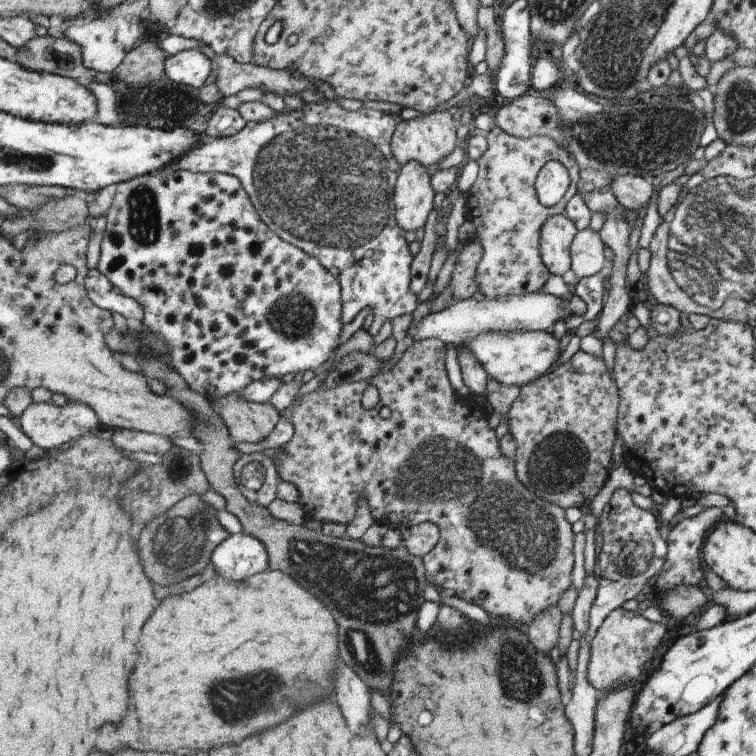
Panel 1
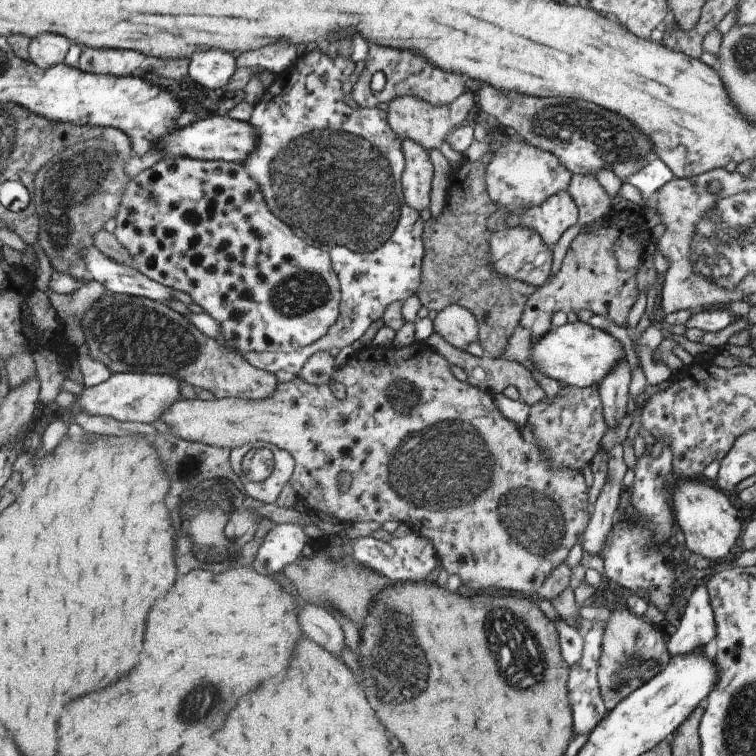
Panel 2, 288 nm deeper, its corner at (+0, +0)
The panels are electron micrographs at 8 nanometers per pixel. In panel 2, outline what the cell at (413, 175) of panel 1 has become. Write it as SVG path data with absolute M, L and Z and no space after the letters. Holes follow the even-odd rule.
M403 140L403 152L405 152L405 174L403 174L403 190L405 200L411 208L417 212L423 212L429 208L431 202L431 184L435 178L433 162L429 158L429 150L425 150L415 140Z

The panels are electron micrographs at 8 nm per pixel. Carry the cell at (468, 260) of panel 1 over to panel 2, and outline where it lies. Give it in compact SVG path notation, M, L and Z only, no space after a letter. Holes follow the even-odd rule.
M519 224L513 228L499 228L499 232L489 238L489 264L493 264L493 270L497 270L501 276L521 280L533 288L541 288L551 276L551 262L553 250L545 248L539 234L531 232L529 228L521 228Z

